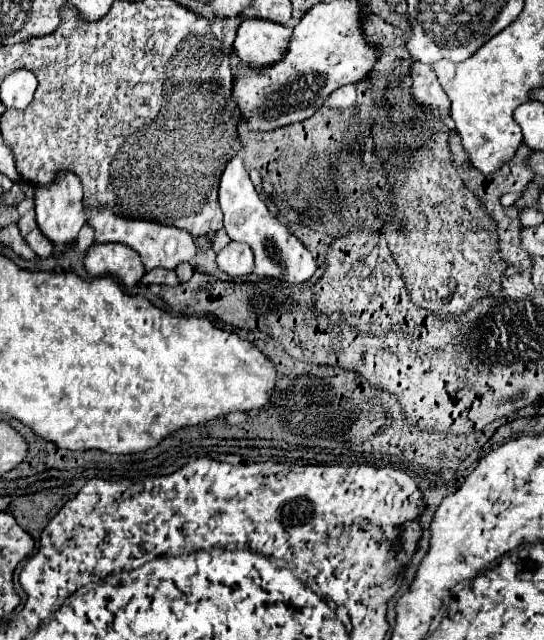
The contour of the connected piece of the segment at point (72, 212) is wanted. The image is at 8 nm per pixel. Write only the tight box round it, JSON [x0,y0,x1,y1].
[35,173,87,245]

